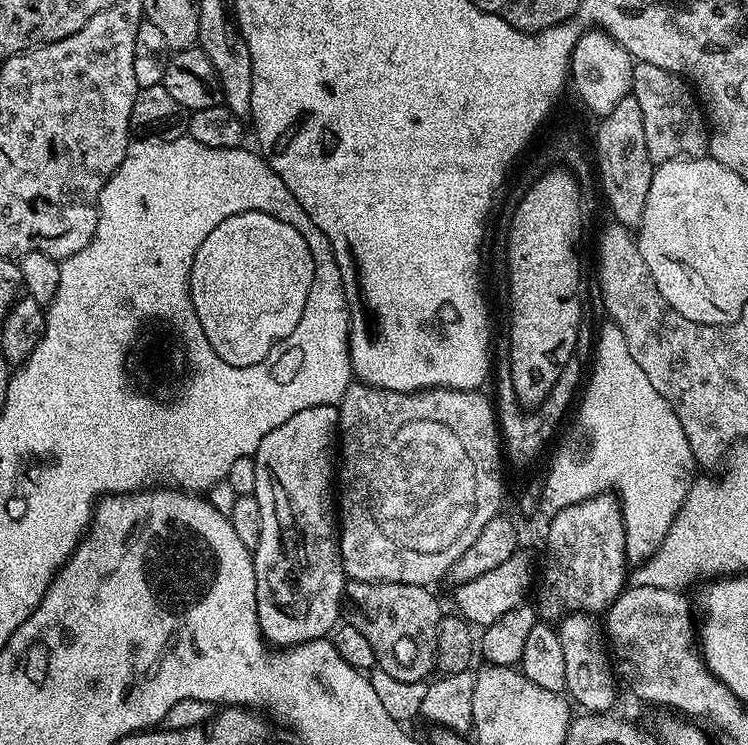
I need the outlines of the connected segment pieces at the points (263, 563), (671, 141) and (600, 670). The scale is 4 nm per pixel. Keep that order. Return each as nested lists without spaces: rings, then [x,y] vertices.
[[[319,404],[310,406],[310,410],[298,410],[294,418],[286,418],[278,430],[270,430],[270,434],[262,438],[254,457],[254,495],[258,510],[262,510],[262,534],[252,554],[256,575],[256,613],[260,632],[272,646],[295,646],[307,640],[327,637],[337,627],[342,616],[346,577],[340,561],[334,464],[332,468],[339,427],[340,410],[337,405]]]
[[[637,63],[630,94],[634,98],[638,98],[638,106],[642,106],[642,126],[646,126],[646,150],[650,154],[653,165],[685,158],[697,160],[700,156],[709,155],[708,137],[710,128],[706,123],[706,116],[702,111],[699,99],[694,95],[689,81],[685,80],[683,76],[677,76],[670,70],[662,70],[662,66]]]
[[[569,613],[561,619],[558,634],[565,653],[566,690],[571,701],[587,713],[604,714],[613,709],[616,700],[616,675],[603,629],[595,620],[589,613]]]

